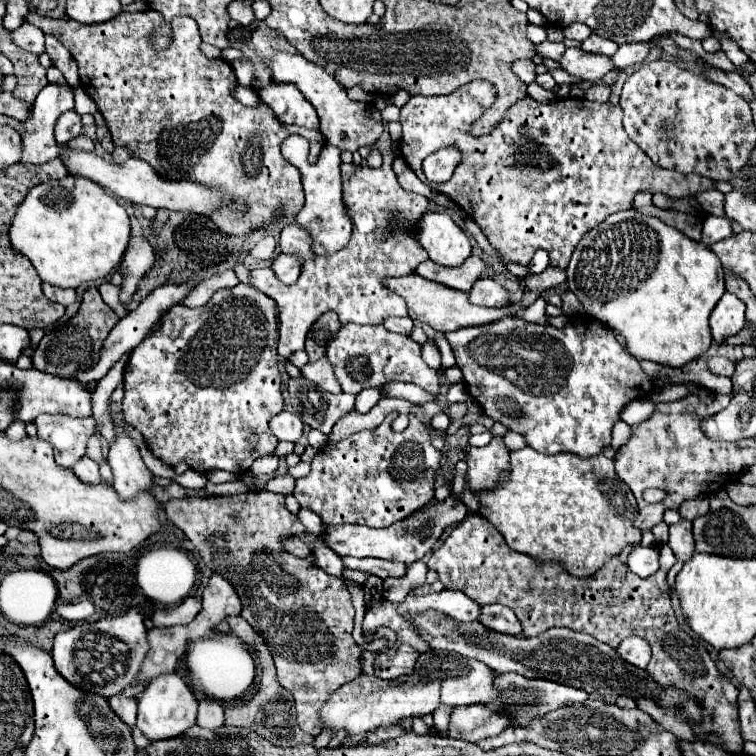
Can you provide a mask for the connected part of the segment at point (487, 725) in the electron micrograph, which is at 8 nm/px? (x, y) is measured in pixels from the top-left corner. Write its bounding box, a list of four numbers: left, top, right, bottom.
[428,705,510,743]

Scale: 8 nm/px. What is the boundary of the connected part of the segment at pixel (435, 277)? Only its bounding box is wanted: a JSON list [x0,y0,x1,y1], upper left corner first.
[416,255,492,291]

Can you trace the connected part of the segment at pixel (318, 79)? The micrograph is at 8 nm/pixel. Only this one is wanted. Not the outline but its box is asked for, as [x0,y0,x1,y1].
[266,53,384,153]

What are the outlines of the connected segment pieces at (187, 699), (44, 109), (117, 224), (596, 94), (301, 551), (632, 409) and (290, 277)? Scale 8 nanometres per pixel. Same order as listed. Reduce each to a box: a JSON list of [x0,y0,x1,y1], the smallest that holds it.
[[136,673,198,741],[20,83,74,165],[10,175,130,289],[586,85,610,103],[284,537,310,559],[622,399,656,425],[272,253,302,285]]

